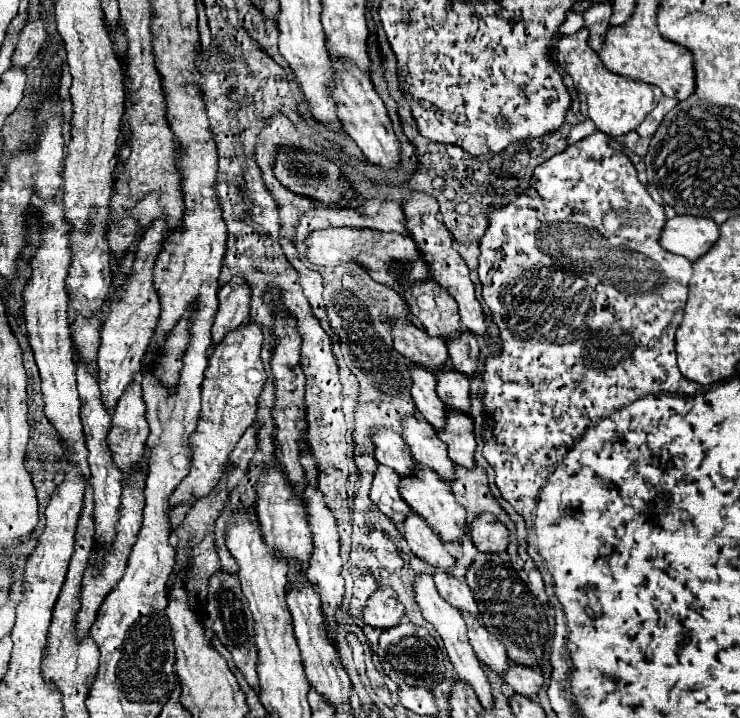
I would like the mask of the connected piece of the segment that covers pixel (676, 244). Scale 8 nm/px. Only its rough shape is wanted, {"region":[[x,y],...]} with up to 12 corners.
{"region":[[676,215],[664,223],[660,245],[696,261],[714,245],[718,225]]}

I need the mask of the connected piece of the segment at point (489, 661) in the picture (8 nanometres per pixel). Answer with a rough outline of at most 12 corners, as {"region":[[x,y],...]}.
{"region":[[460,611],[478,659],[496,675],[508,671],[508,655],[480,619]]}

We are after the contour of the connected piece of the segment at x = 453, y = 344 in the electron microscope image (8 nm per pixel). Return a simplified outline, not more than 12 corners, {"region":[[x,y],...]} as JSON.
{"region":[[464,329],[446,339],[456,371],[472,375],[478,361],[476,335]]}

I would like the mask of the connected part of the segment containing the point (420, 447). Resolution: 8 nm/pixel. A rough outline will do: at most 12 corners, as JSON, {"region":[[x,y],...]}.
{"region":[[406,417],[402,437],[418,463],[452,481],[454,461],[434,427]]}

